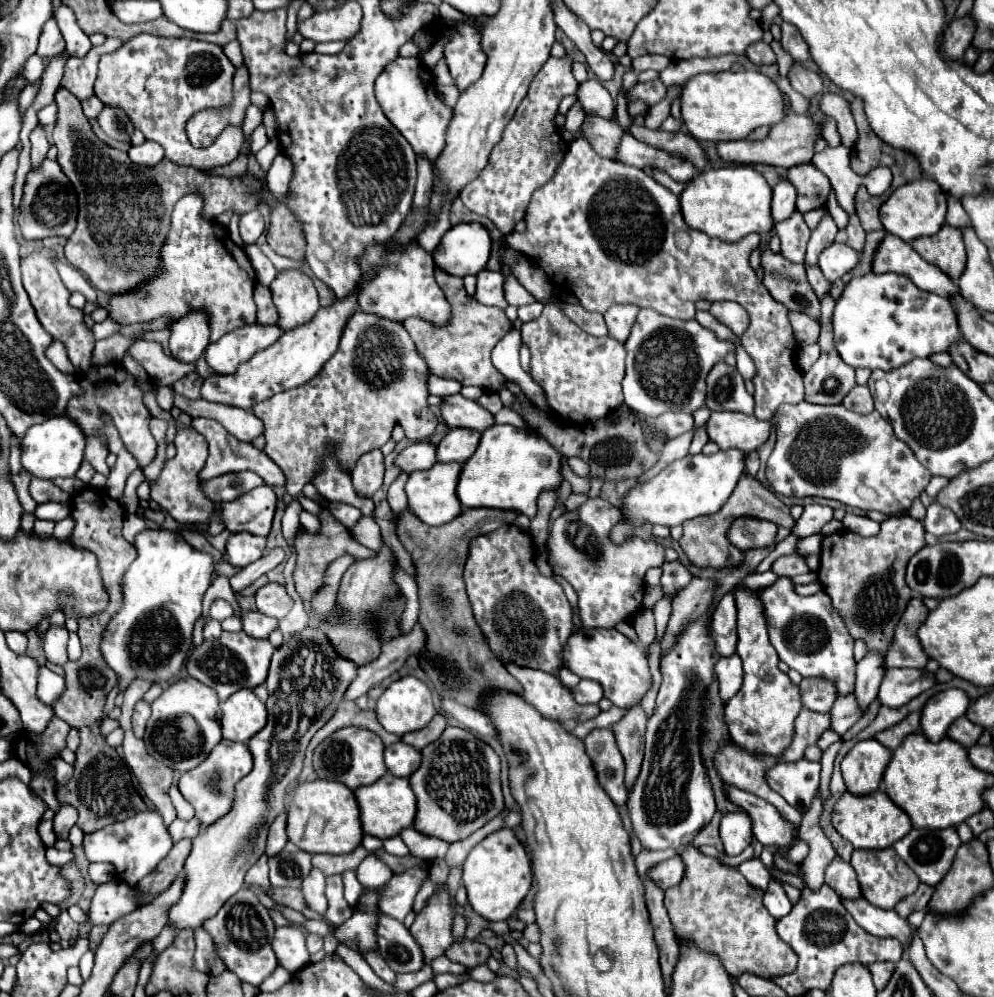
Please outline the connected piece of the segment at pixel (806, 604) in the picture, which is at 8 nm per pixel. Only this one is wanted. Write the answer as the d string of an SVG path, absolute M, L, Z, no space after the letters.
M783 576L767 588L757 590L757 596L763 604L763 614L767 620L767 632L773 648L777 650L779 658L791 668L797 670L803 678L827 678L835 684L837 696L851 694L855 690L855 660L853 660L853 638L849 636L841 616L831 606L831 598L821 590L813 596L799 596L793 590L791 578Z

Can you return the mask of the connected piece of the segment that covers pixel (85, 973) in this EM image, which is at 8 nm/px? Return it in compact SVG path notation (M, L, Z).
M88 950L80 959L79 970L83 981L87 980L94 965L94 954Z

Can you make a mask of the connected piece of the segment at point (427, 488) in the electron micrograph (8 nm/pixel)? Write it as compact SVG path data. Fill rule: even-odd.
M437 462L429 470L413 472L405 486L405 492L409 498L409 510L429 526L443 526L455 520L463 512L463 506L457 498L457 482L459 482L461 468L463 468L461 462L447 462L447 464Z

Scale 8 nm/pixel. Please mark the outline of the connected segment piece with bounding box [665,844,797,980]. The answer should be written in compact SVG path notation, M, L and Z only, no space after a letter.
M697 846L681 850L687 872L679 886L665 890L665 908L677 936L689 936L699 948L717 954L731 976L753 972L761 978L783 976L795 970L797 958L775 932L775 918L761 902L763 892L751 886L735 868L719 864L715 858L699 852Z

